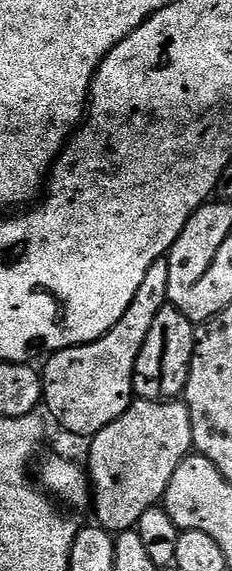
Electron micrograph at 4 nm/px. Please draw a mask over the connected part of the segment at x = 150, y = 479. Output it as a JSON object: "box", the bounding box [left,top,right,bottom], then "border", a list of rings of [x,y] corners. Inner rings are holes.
{"box":[88,400,192,535],"border":[[[135,400],[104,431],[89,442],[88,476],[92,486],[92,510],[97,524],[117,535],[133,529],[144,511],[155,508],[165,498],[176,467],[191,456],[192,415],[181,400]]]}

